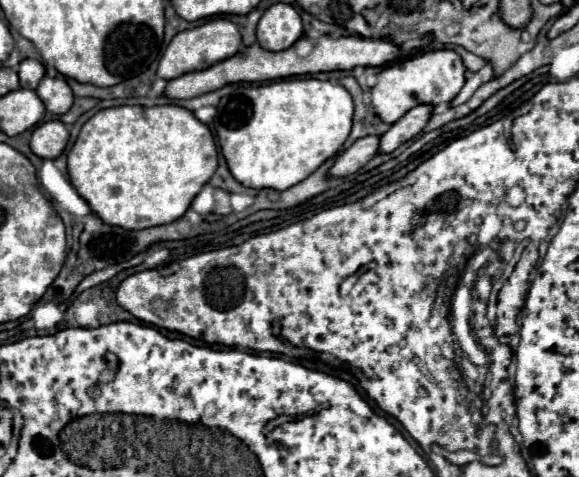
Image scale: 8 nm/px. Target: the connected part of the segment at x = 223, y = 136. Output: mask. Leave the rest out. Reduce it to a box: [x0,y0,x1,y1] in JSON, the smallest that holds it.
[216,78,354,188]

